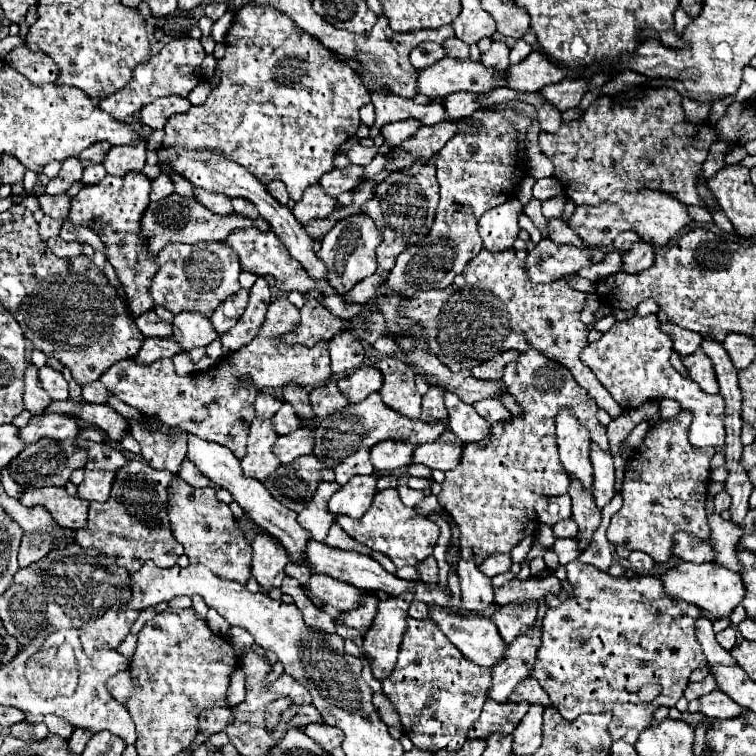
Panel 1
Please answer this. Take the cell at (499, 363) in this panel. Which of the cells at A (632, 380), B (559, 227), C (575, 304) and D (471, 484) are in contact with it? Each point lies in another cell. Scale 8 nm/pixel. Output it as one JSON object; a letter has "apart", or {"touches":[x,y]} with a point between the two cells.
{"A":"apart","B":"apart","C":{"touches":[495,356]},"D":{"touches":[507,364]}}

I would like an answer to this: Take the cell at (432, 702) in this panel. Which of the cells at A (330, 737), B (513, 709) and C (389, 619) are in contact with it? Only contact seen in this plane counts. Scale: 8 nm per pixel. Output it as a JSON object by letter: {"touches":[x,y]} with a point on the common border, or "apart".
{"A":"apart","B":{"touches":[483,706]},"C":{"touches":[398,651]}}

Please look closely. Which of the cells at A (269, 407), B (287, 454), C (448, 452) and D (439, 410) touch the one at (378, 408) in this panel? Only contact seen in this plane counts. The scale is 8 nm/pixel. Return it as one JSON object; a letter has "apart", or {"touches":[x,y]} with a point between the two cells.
{"A":"apart","B":{"touches":[313,442]},"C":{"touches":[431,440]},"D":{"touches":[432,421]}}

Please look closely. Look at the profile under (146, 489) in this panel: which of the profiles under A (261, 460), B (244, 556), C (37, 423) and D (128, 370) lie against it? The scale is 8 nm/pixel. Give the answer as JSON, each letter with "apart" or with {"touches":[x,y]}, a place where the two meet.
{"A":"apart","B":{"touches":[168,517]},"C":"apart","D":"apart"}

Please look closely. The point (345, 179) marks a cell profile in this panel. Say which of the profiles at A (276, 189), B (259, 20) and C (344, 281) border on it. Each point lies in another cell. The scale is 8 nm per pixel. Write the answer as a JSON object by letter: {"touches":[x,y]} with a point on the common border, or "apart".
{"A":"apart","B":{"touches":[324,174]},"C":"apart"}

